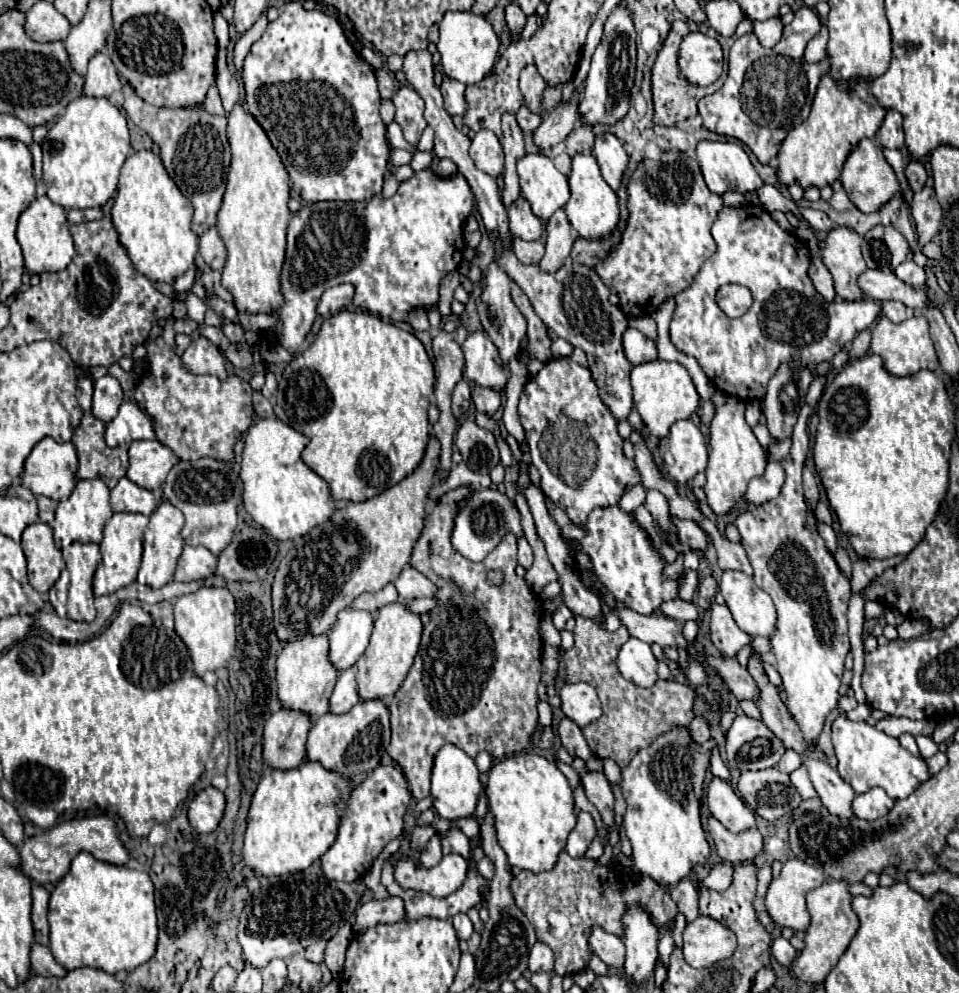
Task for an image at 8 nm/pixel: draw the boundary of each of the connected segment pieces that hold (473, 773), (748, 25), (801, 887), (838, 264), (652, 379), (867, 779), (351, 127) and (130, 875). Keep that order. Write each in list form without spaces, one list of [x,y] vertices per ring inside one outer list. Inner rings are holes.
[[[444,745],[438,751],[432,769],[432,799],[434,799],[436,813],[448,821],[456,821],[462,817],[476,817],[476,803],[480,791],[482,791],[480,773],[476,769],[474,759],[468,757],[456,745]]]
[[[744,19],[744,21],[738,25],[738,29],[736,29],[736,33],[734,33],[732,37],[722,37],[722,35],[720,35],[720,33],[716,33],[710,25],[694,25],[694,23],[686,23],[686,21],[674,21],[674,23],[672,23],[672,29],[670,29],[670,33],[668,33],[668,39],[664,41],[664,47],[662,47],[662,51],[658,53],[658,59],[656,59],[654,69],[652,69],[654,123],[670,127],[670,125],[676,125],[676,123],[680,123],[680,121],[684,121],[684,119],[688,119],[688,117],[698,115],[698,109],[696,109],[698,101],[700,101],[704,95],[714,93],[714,91],[716,91],[716,89],[718,89],[718,87],[726,81],[729,51],[730,47],[732,47],[732,43],[734,43],[738,37],[742,37],[742,35],[746,35],[746,33],[750,33],[750,31],[752,31],[752,21],[750,21],[750,19]],[[692,31],[700,31],[700,33],[706,33],[708,37],[714,37],[714,39],[722,45],[722,51],[724,51],[724,75],[721,75],[716,83],[712,83],[712,85],[708,85],[708,87],[692,85],[690,81],[686,81],[686,79],[682,77],[680,67],[678,67],[678,51],[680,51],[680,41],[682,41],[688,33],[692,33]]]
[[[788,859],[782,867],[778,879],[774,879],[766,891],[766,907],[770,917],[780,927],[790,927],[794,931],[806,931],[810,925],[810,913],[806,909],[806,893],[820,887],[826,881],[826,873],[818,867],[812,867],[800,859]]]
[[[834,227],[828,233],[822,255],[824,265],[834,277],[836,295],[846,301],[864,301],[864,291],[858,287],[858,277],[868,267],[860,253],[860,237],[848,227]]]
[[[650,361],[636,365],[630,373],[632,379],[632,393],[634,393],[634,405],[642,417],[644,427],[648,433],[652,433],[658,439],[664,439],[670,435],[670,427],[680,421],[680,419],[690,419],[698,411],[700,397],[696,393],[696,387],[692,383],[692,377],[688,375],[686,367],[680,363],[670,363],[670,361]]]
[[[838,717],[832,723],[832,745],[838,757],[838,773],[846,783],[852,785],[856,793],[866,793],[872,787],[882,787],[892,799],[906,799],[930,779],[928,763],[922,757],[912,755],[898,743],[898,739],[888,737],[864,721],[854,723],[846,717]]]
[[[300,1],[284,3],[280,7],[280,17],[272,21],[264,35],[252,45],[244,61],[242,81],[248,111],[270,137],[290,175],[292,189],[304,203],[366,201],[382,193],[390,145],[386,139],[386,125],[378,113],[380,93],[376,73],[356,55],[336,19],[318,9],[306,11]]]
[[[86,851],[72,859],[70,873],[52,891],[48,921],[50,951],[68,971],[88,965],[116,975],[134,971],[156,953],[158,919],[148,873],[102,863]]]

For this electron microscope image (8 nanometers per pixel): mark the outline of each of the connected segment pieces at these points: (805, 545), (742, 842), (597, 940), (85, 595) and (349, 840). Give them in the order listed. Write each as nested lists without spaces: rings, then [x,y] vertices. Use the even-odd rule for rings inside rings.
[[[802,411],[800,421],[794,427],[792,449],[782,461],[786,483],[780,495],[768,503],[738,513],[736,527],[742,535],[742,547],[754,567],[754,583],[772,597],[778,611],[776,633],[770,643],[776,655],[776,669],[788,695],[788,713],[798,723],[804,741],[810,747],[816,747],[826,715],[838,703],[838,697],[830,697],[826,699],[826,707],[822,707],[822,679],[832,679],[832,673],[844,673],[846,655],[836,655],[828,649],[850,647],[846,611],[852,589],[848,577],[840,573],[832,553],[824,547],[824,541],[816,531],[816,517],[802,495],[806,451],[806,411]]]
[[[710,817],[708,819],[708,833],[714,839],[718,855],[732,865],[752,863],[756,859],[756,855],[762,853],[762,849],[764,849],[762,835],[756,829],[748,829],[748,833],[734,835],[728,829],[724,829],[720,825],[720,821]]]
[[[592,929],[592,933],[590,933],[590,945],[592,945],[592,951],[608,967],[620,969],[624,965],[626,949],[624,949],[624,941],[620,937],[604,933],[604,929]]]
[[[72,543],[70,547],[62,550],[66,560],[66,573],[60,575],[56,585],[50,589],[48,599],[54,607],[54,611],[60,617],[68,617],[72,621],[92,621],[96,617],[94,609],[94,593],[92,593],[92,577],[96,571],[96,565],[100,563],[100,549],[96,543]]]
[[[380,765],[376,767],[368,779],[358,785],[352,791],[352,797],[348,799],[348,809],[344,815],[344,821],[340,821],[338,837],[334,845],[322,855],[322,871],[328,879],[334,881],[346,881],[354,883],[362,879],[372,859],[392,841],[396,839],[404,829],[404,815],[410,807],[410,789],[408,783],[398,767],[392,765]]]

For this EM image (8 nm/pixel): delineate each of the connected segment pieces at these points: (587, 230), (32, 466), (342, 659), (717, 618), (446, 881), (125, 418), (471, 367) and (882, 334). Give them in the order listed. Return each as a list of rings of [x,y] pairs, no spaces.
[[[574,155],[572,157],[572,173],[568,177],[570,183],[570,201],[566,203],[566,215],[572,223],[572,227],[578,231],[584,239],[602,239],[616,231],[620,221],[620,207],[618,197],[604,185],[604,179],[600,177],[600,167],[596,165],[596,159],[592,155]]]
[[[44,437],[34,445],[28,459],[24,461],[22,485],[28,487],[34,495],[44,495],[54,501],[60,501],[72,493],[76,485],[76,449],[72,443],[56,443],[52,437]]]
[[[344,609],[338,613],[330,629],[330,661],[338,671],[352,667],[364,653],[374,629],[374,613],[360,609]]]
[[[712,603],[712,607],[710,607],[710,641],[722,655],[736,657],[736,653],[744,645],[748,645],[750,639],[752,637],[748,637],[748,633],[744,633],[736,625],[736,621],[726,605]]]
[[[444,855],[434,867],[424,867],[414,857],[400,857],[394,863],[394,881],[402,889],[424,891],[432,897],[448,897],[464,883],[468,863],[460,855]]]
[[[124,401],[120,413],[106,423],[106,443],[108,447],[128,447],[138,439],[154,439],[152,419],[134,401]]]
[[[472,333],[462,345],[466,365],[464,365],[464,375],[478,383],[480,387],[494,389],[498,393],[506,391],[508,379],[510,379],[510,369],[508,365],[500,359],[496,345],[482,333]]]
[[[916,313],[912,319],[908,319],[904,323],[898,323],[898,325],[888,321],[888,317],[880,317],[874,331],[872,331],[870,351],[880,355],[884,359],[884,363],[886,363],[886,369],[892,375],[898,375],[898,377],[912,375],[912,373],[916,373],[920,369],[936,371],[938,365],[940,365],[938,357],[936,357],[936,351],[934,351],[934,343],[930,339],[928,319],[922,313]]]

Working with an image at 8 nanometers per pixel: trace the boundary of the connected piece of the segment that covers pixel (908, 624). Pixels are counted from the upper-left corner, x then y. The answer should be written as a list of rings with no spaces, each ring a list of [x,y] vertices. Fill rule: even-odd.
[[[906,619],[896,629],[898,629],[898,637],[900,639],[916,639],[916,637],[924,635],[926,631],[930,631],[928,625],[924,625],[924,621],[912,621],[912,619]]]

